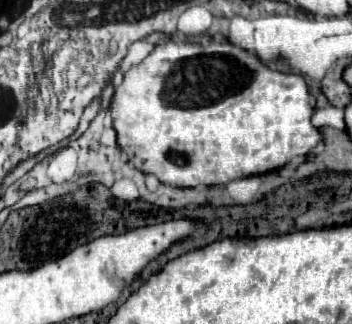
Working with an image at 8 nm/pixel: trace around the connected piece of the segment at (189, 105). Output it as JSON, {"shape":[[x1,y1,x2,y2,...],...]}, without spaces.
{"shape":[[168,40,164,46,156,44,152,54,132,66,130,70,124,72,122,82,114,88,114,96,110,102,110,114,112,114,112,126,116,130,116,140,126,158,144,174,154,174,162,184,168,186,212,186,212,184,226,184,230,180,246,178,246,176,258,176,276,170,278,166,286,164,292,156,306,156,318,142,322,142,320,130,316,130,310,122,312,118,312,104,310,104,310,92,306,88,306,80,300,74,284,74,284,72,274,72,266,64,262,64,254,54,236,48,228,40,224,42,210,42,208,46,200,44,190,44,190,42,172,42]]}

